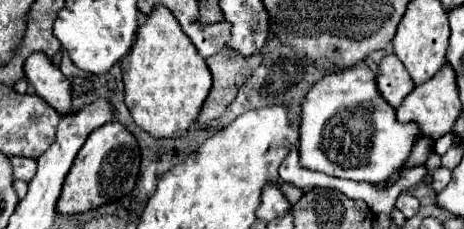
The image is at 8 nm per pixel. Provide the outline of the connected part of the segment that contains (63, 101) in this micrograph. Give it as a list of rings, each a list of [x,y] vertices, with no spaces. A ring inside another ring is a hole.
[[[32,53],[24,65],[26,79],[36,93],[60,115],[72,111],[72,85],[44,53]]]

